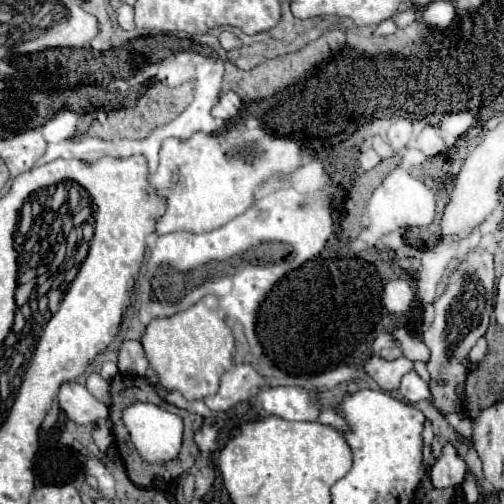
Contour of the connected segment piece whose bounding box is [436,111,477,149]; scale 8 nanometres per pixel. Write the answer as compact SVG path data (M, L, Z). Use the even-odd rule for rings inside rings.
M463 111L447 115L444 124L438 124L436 129L440 132L447 148L451 149L476 123L477 120L472 113Z

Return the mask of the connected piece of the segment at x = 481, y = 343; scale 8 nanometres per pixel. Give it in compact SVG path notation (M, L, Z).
M481 338L481 340L477 340L477 344L473 346L473 350L471 350L471 354L469 354L469 360L471 360L473 364L479 364L479 362L485 358L485 354L487 354L487 342Z

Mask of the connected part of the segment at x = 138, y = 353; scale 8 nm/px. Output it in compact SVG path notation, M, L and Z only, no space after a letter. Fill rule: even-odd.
M125 340L119 348L119 362L117 364L119 364L121 372L131 372L131 374L145 376L149 364L147 364L147 356L145 356L145 350L143 350L141 342Z

